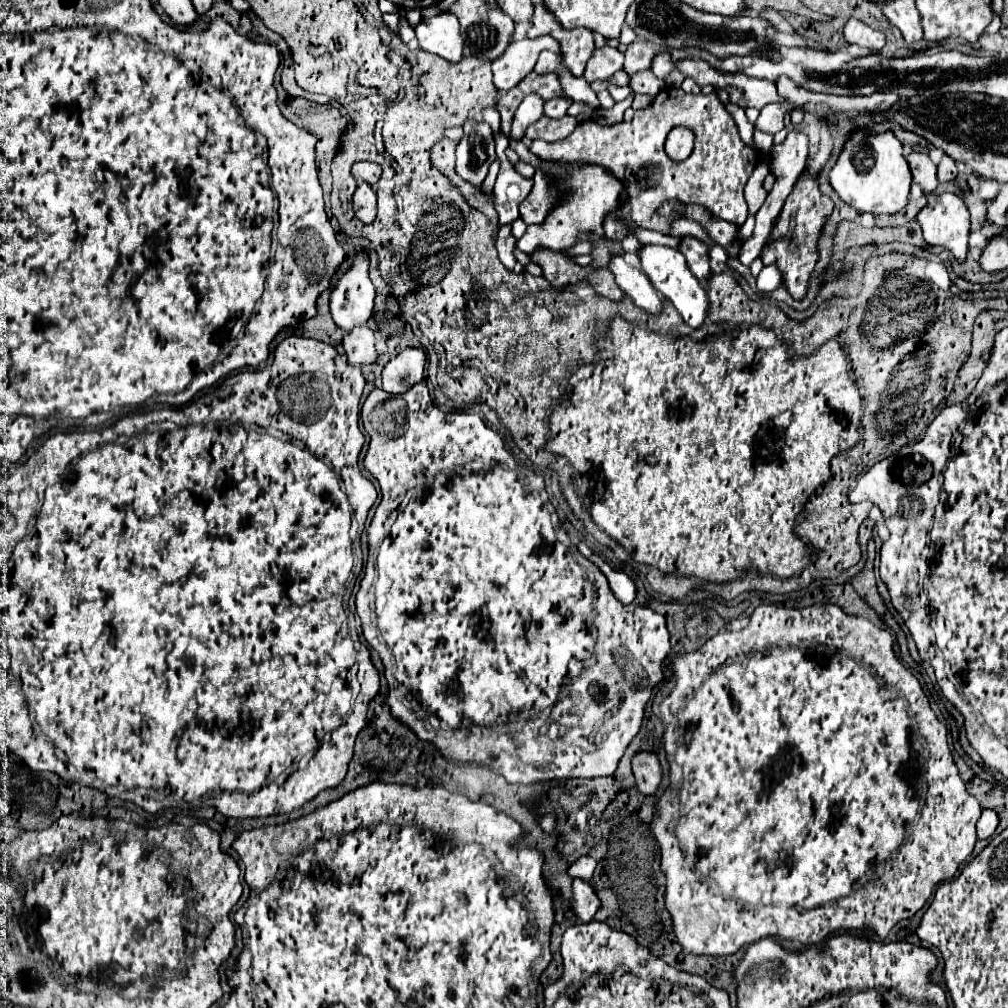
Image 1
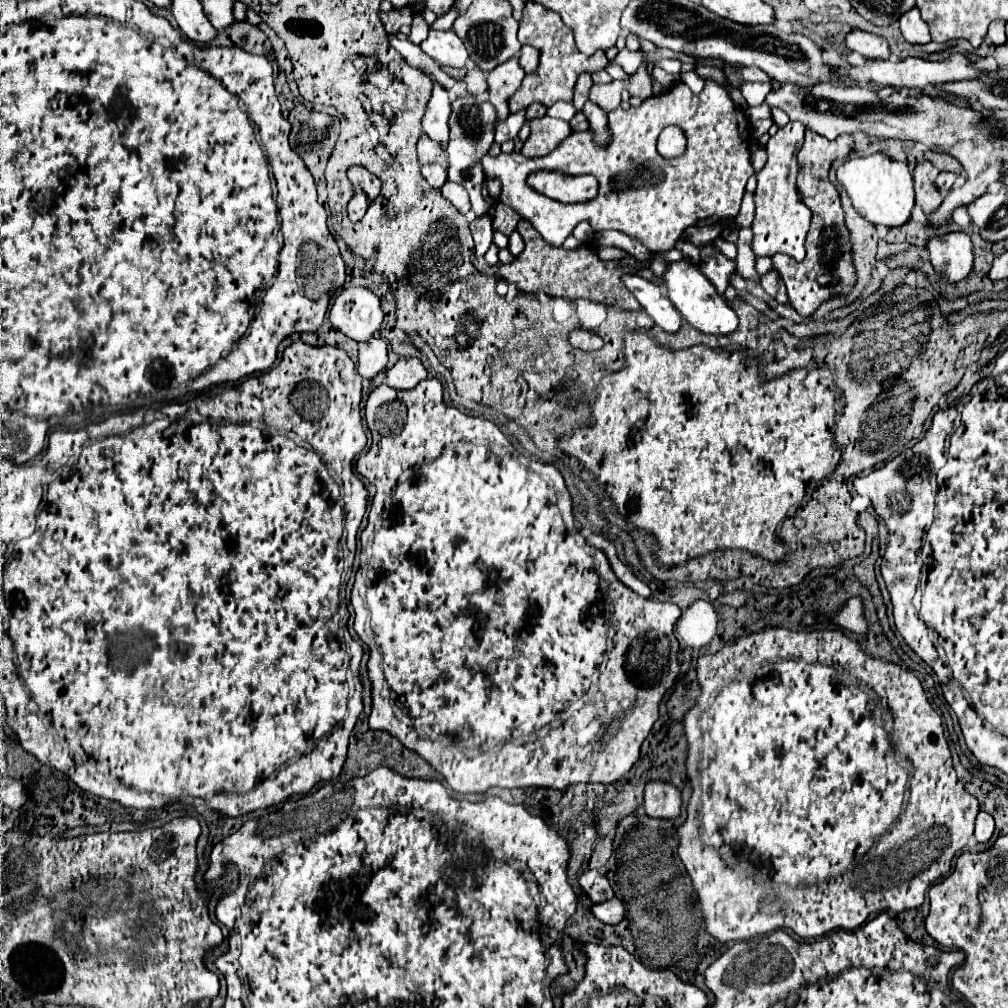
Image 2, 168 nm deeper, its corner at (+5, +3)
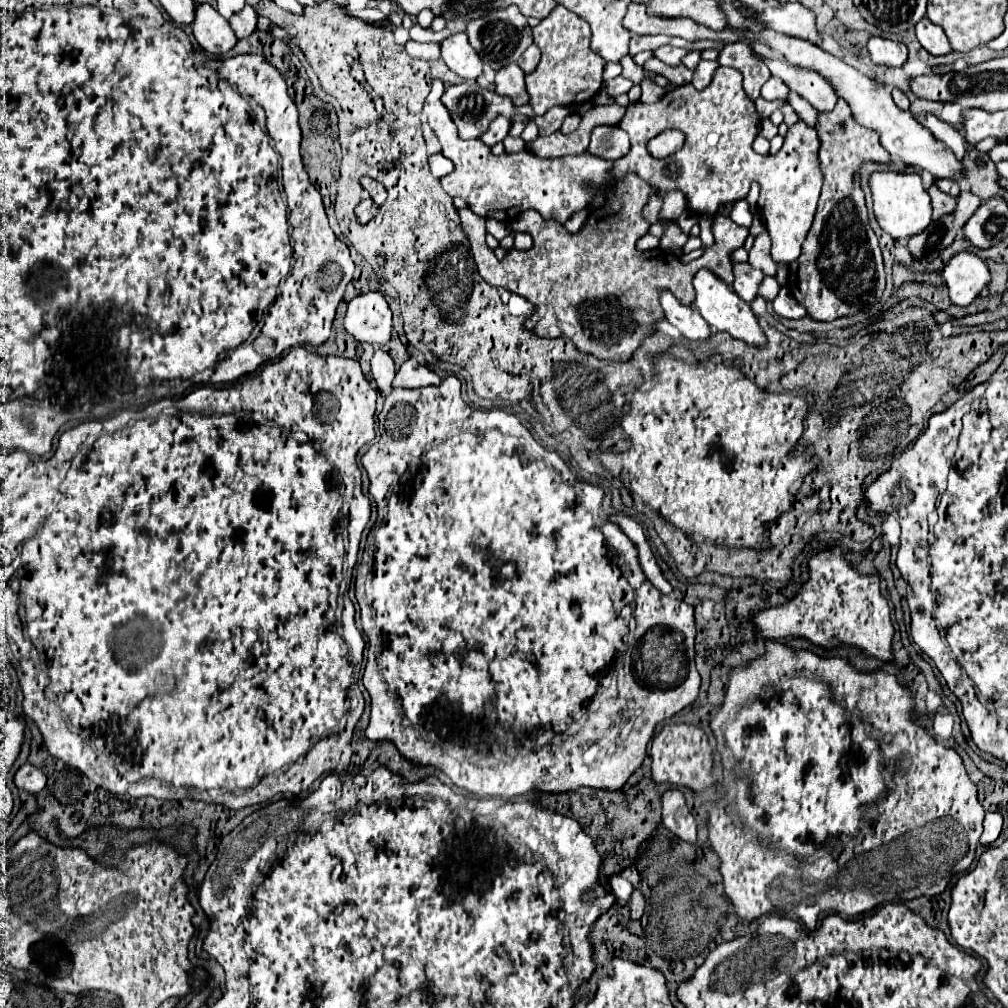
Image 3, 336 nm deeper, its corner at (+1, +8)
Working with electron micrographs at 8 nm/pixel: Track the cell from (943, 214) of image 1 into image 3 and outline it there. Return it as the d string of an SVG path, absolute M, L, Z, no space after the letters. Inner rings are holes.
M974 253L954 255L952 261L944 267L942 277L948 285L952 303L960 307L968 307L990 283L990 271L986 263Z

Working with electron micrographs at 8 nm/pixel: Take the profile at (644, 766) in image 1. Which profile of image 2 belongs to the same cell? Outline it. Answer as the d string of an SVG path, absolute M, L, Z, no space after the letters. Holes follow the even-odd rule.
M650 780L644 786L644 812L652 818L676 818L680 814L680 792L672 782Z

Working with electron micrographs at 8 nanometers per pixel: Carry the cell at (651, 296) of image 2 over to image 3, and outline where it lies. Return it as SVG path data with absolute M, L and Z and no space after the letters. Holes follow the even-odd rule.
M662 291L660 303L662 303L664 311L666 311L666 319L674 327L678 327L688 339L692 339L692 341L706 341L706 339L712 337L712 329L702 319L702 315L696 309L682 305L670 291Z

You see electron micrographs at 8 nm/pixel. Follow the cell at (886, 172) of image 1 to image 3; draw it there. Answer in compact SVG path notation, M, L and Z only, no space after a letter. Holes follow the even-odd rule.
M882 171L870 177L870 189L874 199L874 215L880 227L894 239L908 239L922 233L932 223L930 195L922 187L922 179L916 173Z

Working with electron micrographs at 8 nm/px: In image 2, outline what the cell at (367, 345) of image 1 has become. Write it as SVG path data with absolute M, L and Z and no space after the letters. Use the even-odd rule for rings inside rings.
M370 338L358 344L358 372L362 378L374 378L388 364L388 344L382 338Z

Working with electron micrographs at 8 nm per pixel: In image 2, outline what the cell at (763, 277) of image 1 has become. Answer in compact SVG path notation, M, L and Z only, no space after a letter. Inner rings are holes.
M770 270L766 274L760 276L760 286L766 290L766 294L770 294L774 300L778 302L788 302L788 296L786 296L786 288L784 288L784 282L778 274L778 270Z

